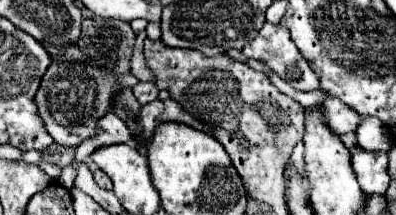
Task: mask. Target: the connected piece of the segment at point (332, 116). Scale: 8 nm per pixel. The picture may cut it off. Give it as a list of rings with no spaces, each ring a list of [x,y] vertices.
[[[327,98],[321,104],[321,114],[323,114],[327,126],[331,128],[331,132],[335,132],[335,134],[355,132],[357,124],[359,124],[359,114],[353,108],[349,108],[347,104],[343,104],[339,98]]]

